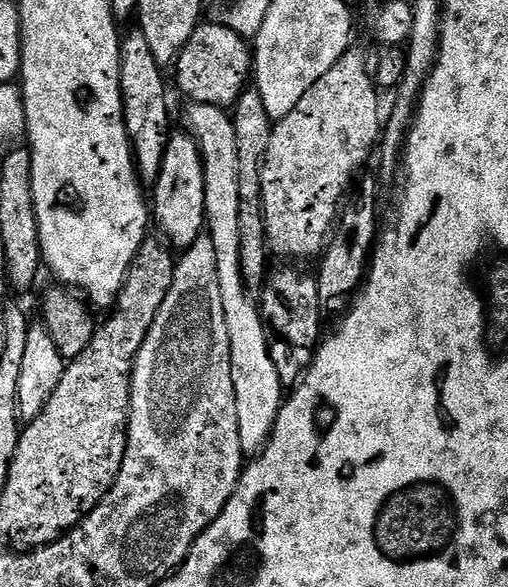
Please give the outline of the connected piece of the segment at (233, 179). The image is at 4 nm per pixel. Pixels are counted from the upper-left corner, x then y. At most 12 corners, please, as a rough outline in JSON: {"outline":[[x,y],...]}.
{"outline":[[187,105],[204,160],[206,228],[218,254],[238,402],[238,438],[255,458],[286,389],[270,333],[244,287],[238,138],[232,116]]}

